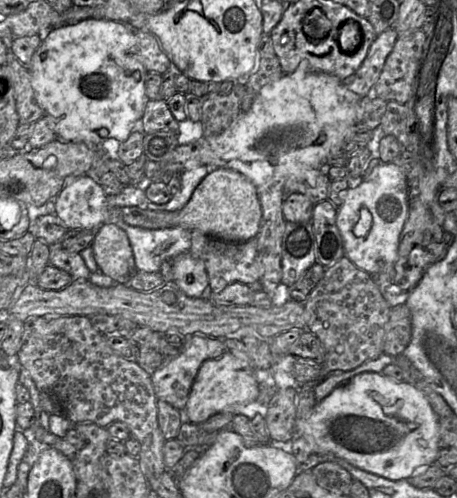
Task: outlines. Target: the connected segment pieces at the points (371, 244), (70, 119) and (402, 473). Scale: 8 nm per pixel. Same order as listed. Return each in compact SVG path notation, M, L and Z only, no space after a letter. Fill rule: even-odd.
M394 163L379 164L364 181L355 188L346 191L345 200L337 210L336 225L342 237L345 257L356 267L364 270L369 275L379 274L383 268L398 259L398 245L400 234L408 217L408 186L405 172ZM366 207L372 214L372 226L365 237L354 234L354 226L359 220L361 208Z
M89 18L56 27L47 35L41 36L41 38L42 43L33 54L31 62L27 68L30 72L30 80L36 102L43 109L45 115L53 120L57 139L68 142L84 142L92 149L100 148L108 139L116 139L119 142L124 142L133 132L135 123L142 119L145 107L150 100L147 97L145 90L145 81L148 72L139 60L136 30L125 23L107 19Z
M364 372L356 375L346 385L335 388L325 399L316 403L313 411L306 420L296 419L296 436L305 437L311 445L317 446L321 451L340 457L362 470L389 480L398 481L401 479L407 480L416 472L423 469L423 467L428 467L436 462L438 457L439 422L437 415L425 395L411 384L405 381L396 381L381 373Z

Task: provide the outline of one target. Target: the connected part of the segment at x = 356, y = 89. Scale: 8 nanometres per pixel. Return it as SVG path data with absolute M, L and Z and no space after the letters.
M394 27L378 35L359 69L343 81L345 86L361 98L372 96L374 86L397 39L398 34Z

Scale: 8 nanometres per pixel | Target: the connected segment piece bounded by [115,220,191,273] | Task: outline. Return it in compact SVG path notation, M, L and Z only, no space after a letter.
M122 220L115 225L128 236L136 271L159 272L163 262L171 261L191 248L191 231L181 227L150 230L130 226Z

